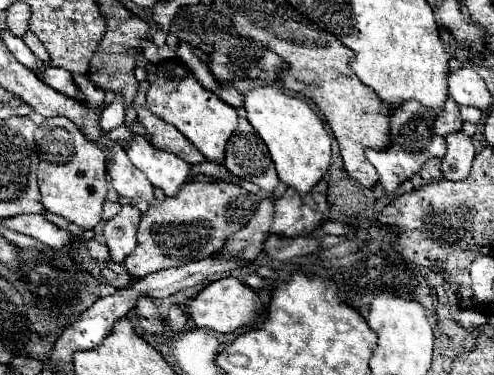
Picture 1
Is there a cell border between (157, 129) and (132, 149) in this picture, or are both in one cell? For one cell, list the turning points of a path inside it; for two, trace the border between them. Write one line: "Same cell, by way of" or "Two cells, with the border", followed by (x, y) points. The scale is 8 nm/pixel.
Two cells, with the border (150, 141), (156, 149), (175, 154), (175, 156), (179, 156), (185, 162), (193, 165)

